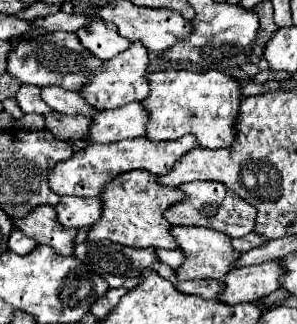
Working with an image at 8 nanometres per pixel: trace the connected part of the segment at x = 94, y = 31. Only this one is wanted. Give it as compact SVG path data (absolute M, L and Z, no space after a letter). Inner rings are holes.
M94 19L86 27L78 29L76 35L88 51L92 51L96 57L100 57L104 61L110 57L116 57L118 53L122 53L124 49L130 47L130 43L108 21L104 23L104 21Z

